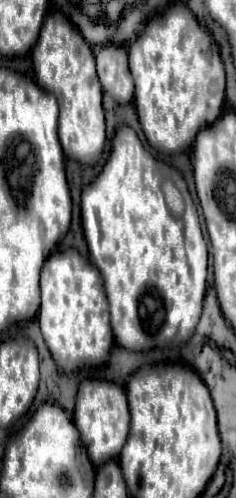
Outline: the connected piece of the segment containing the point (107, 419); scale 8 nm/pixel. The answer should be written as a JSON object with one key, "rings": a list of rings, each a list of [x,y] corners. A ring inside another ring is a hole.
{"rings":[[[85,379],[77,391],[73,421],[75,427],[79,429],[81,441],[93,465],[101,465],[103,461],[117,457],[119,449],[123,447],[123,441],[127,439],[127,425],[129,425],[129,409],[127,409],[127,397],[123,387],[111,381]]]}

